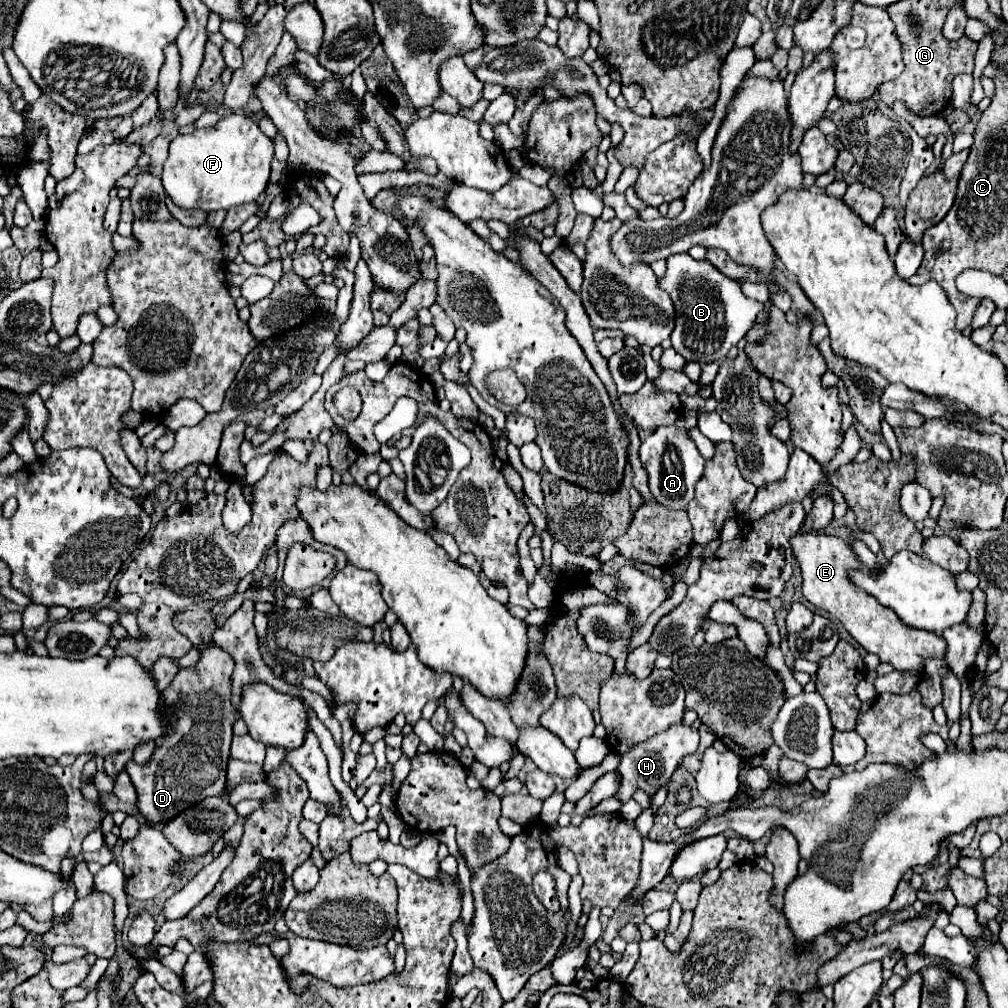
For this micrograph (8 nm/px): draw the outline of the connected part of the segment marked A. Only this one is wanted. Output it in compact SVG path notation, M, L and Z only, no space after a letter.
M662 425L656 427L640 445L640 461L644 471L648 473L648 487L654 501L666 509L686 509L688 503L694 499L694 485L704 475L704 459L698 453L694 441L690 439L686 429L678 429L676 425Z

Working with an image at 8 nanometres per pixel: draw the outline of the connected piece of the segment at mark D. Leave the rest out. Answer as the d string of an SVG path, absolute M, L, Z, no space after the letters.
M210 645L194 667L178 671L174 681L160 693L160 711L170 719L170 729L156 741L150 761L142 767L132 759L126 773L138 795L138 811L152 825L164 825L184 809L206 797L226 797L226 763L230 759L232 725L240 713L232 707L230 677L234 659L218 645Z

